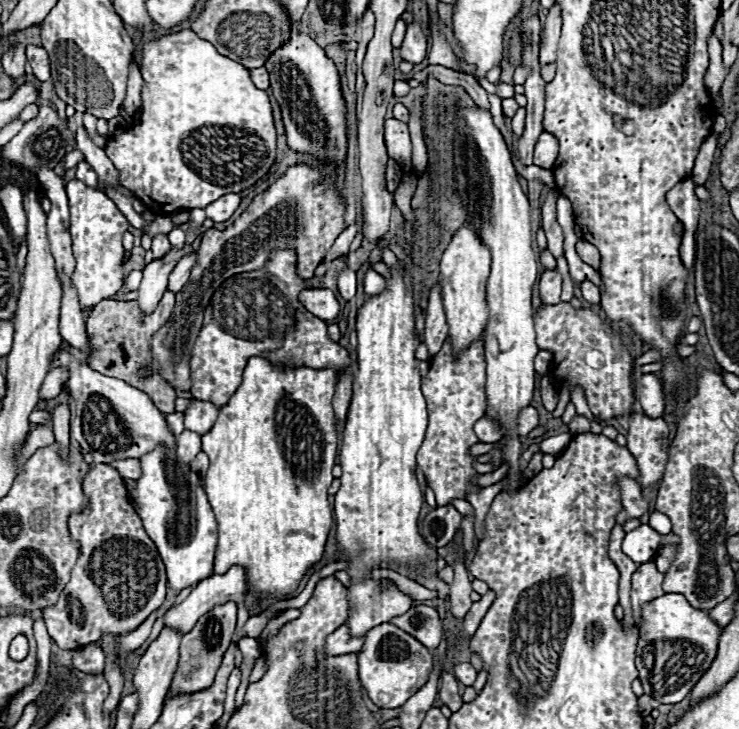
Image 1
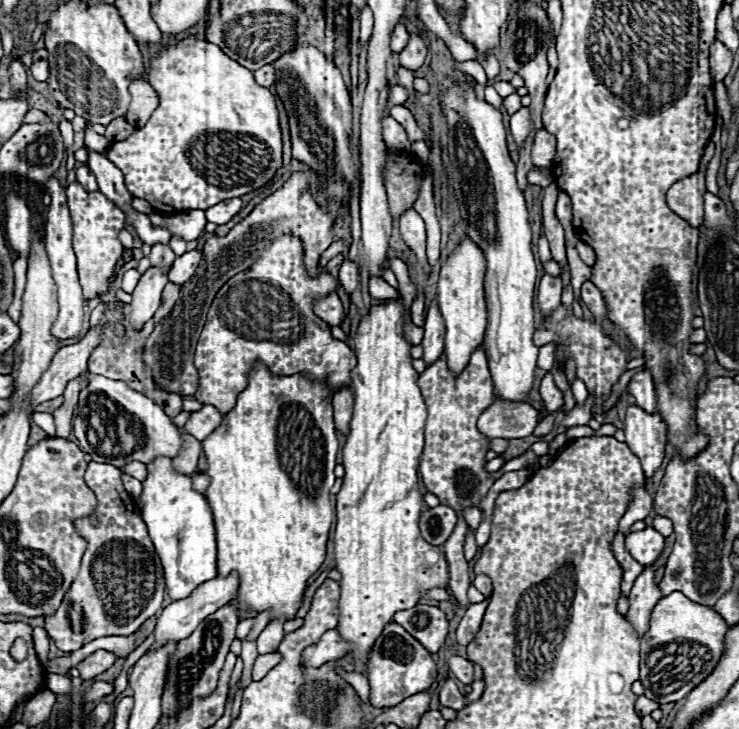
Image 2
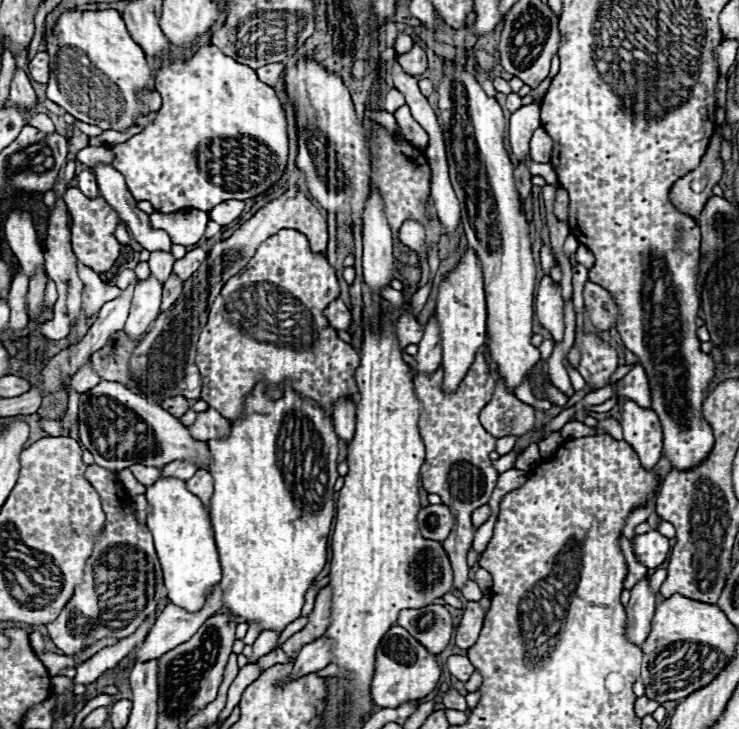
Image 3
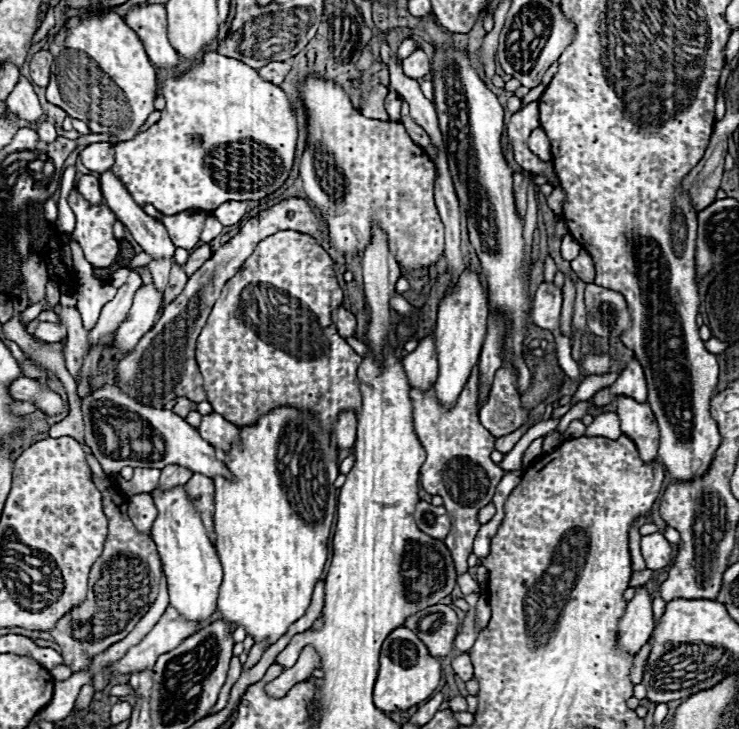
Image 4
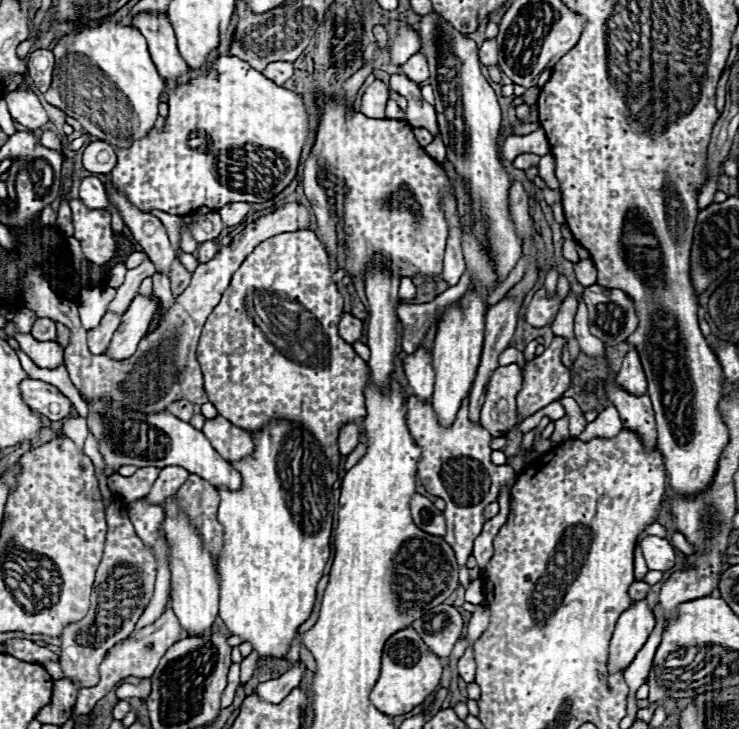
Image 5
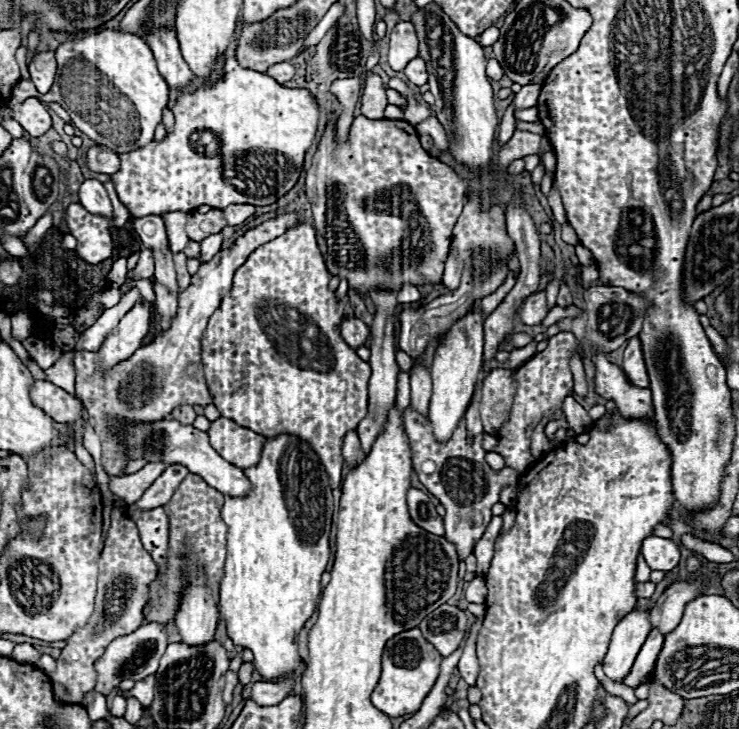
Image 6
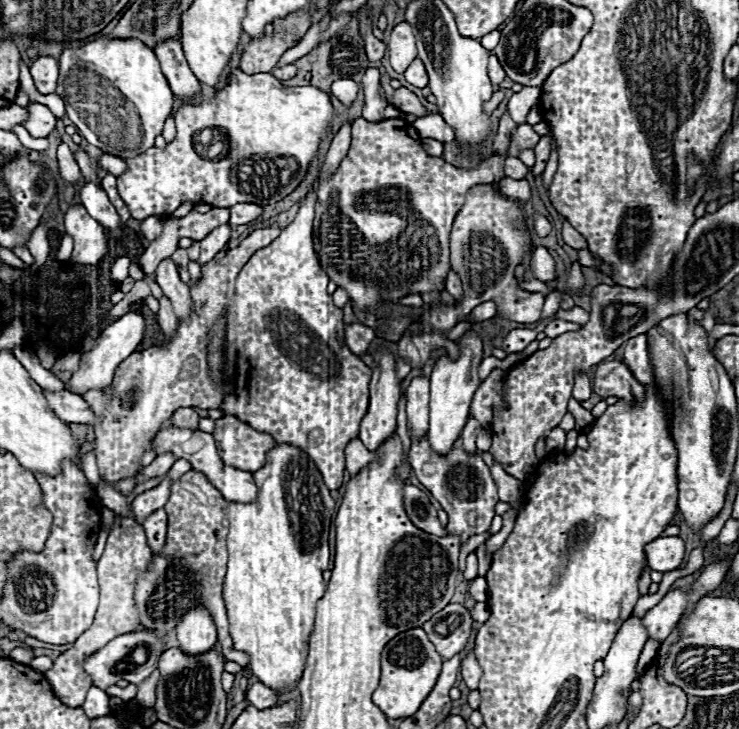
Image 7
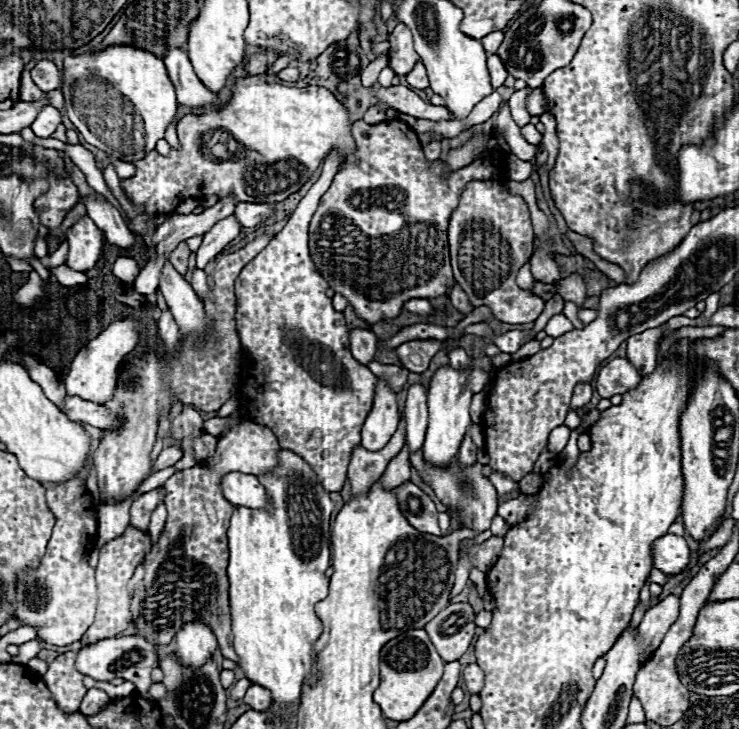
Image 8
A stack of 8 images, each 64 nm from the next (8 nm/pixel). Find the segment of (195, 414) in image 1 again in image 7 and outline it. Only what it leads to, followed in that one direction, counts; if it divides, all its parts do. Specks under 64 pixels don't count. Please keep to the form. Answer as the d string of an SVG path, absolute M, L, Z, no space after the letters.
M234 416L216 420L214 438L220 460L244 472L260 470L268 462L268 452L276 446L270 434L258 432Z

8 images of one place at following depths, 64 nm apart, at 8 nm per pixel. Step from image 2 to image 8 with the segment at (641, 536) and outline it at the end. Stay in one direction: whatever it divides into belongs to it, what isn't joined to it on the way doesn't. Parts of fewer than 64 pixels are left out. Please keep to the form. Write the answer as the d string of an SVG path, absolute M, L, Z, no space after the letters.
M664 534L654 542L654 568L664 574L680 574L690 562L690 548L682 536Z

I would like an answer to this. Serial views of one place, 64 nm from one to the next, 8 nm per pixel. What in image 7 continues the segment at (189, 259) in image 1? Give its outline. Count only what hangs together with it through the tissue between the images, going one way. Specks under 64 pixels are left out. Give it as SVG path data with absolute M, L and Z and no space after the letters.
M222 224L218 228L214 228L204 240L200 240L200 258L196 260L200 266L204 266L208 260L212 260L218 252L222 252L230 240L232 228L230 224Z

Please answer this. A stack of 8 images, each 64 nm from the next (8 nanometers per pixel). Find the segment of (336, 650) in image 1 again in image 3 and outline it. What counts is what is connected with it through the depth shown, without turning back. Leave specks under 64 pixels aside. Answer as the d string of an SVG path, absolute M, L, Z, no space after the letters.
M314 640L300 650L288 680L298 680L306 674L318 672L318 670L326 668L330 662L332 662L332 642L330 640Z

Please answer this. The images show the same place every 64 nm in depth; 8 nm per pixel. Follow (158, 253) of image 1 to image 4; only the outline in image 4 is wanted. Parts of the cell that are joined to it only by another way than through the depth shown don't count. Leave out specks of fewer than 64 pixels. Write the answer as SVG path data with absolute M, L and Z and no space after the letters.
M152 260L148 264L150 272L152 272L152 278L154 278L154 286L164 292L166 286L168 286L168 274L170 274L170 268L172 268L172 260Z

